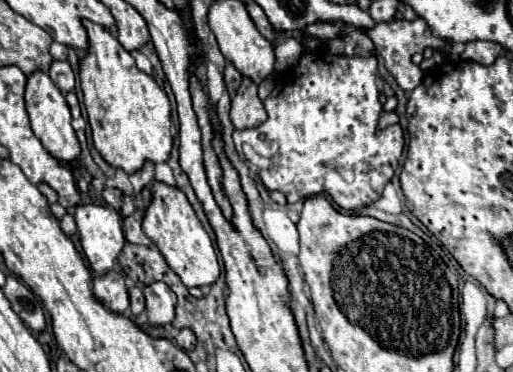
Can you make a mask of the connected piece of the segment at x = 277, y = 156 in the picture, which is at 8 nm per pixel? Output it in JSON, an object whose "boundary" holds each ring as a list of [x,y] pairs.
{"boundary":[[[305,51],[297,65],[277,77],[275,89],[265,99],[265,111],[269,115],[267,121],[251,129],[235,129],[233,141],[239,157],[247,161],[243,145],[249,145],[259,157],[267,159],[271,163],[267,169],[259,169],[251,161],[247,161],[247,165],[251,171],[257,171],[267,189],[283,191],[287,203],[295,203],[319,193],[331,193],[331,199],[347,211],[373,203],[381,197],[385,183],[393,177],[405,143],[403,131],[397,123],[379,129],[383,105],[379,103],[377,77],[379,73],[375,57],[341,57],[327,51],[325,55]]]}

